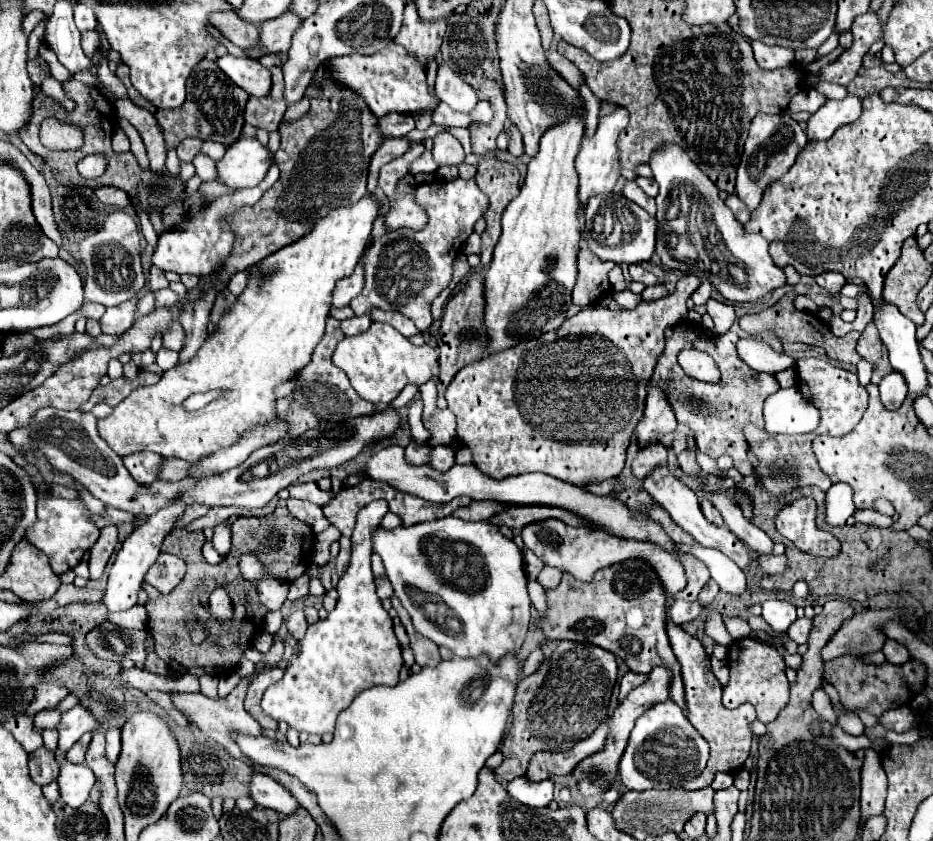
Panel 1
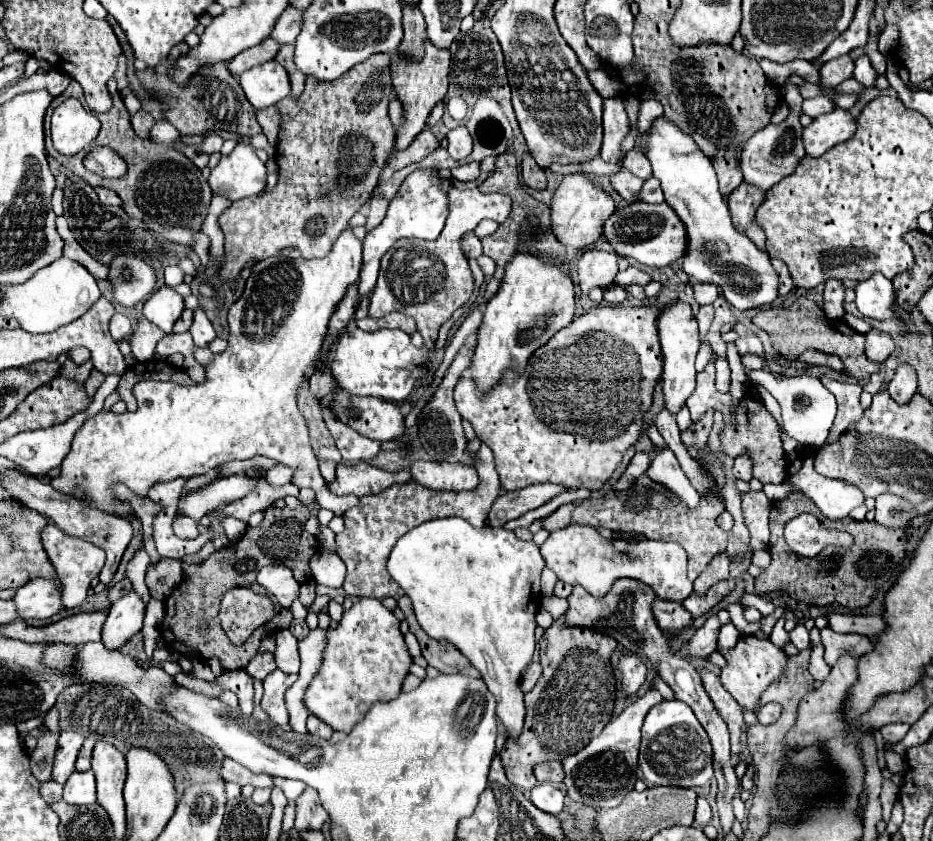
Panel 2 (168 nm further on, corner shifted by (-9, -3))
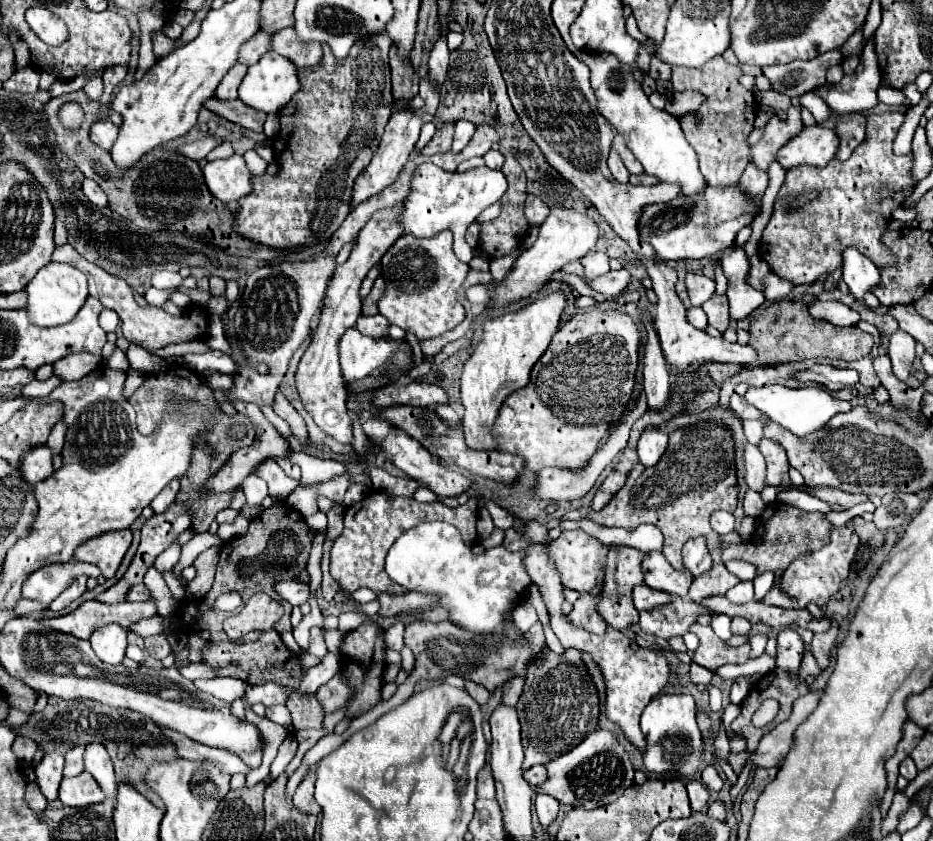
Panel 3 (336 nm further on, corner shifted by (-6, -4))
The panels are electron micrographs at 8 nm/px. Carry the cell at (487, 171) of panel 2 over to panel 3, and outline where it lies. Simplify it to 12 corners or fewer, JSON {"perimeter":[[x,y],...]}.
{"perimeter":[[498,149],[484,155],[486,167],[500,169],[504,155]]}

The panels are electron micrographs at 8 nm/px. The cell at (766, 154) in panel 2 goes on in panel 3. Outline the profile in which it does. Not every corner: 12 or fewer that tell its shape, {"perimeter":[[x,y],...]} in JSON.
{"perimeter":[[800,105],[772,117],[750,161],[768,171],[778,151],[800,131]]}

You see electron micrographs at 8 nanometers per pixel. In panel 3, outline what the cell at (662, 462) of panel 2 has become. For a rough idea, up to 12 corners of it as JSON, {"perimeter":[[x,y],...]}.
{"perimeter":[[644,431],[638,439],[638,457],[654,467],[668,449],[668,435]]}

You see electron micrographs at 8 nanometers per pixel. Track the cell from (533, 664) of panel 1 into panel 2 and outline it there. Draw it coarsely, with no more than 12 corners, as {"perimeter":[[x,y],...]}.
{"perimeter":[[531,662],[521,678],[521,690],[529,690],[541,676],[541,664]]}

